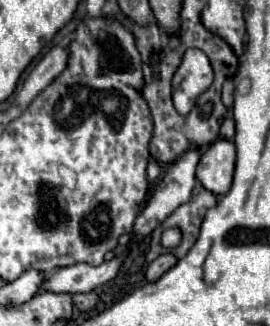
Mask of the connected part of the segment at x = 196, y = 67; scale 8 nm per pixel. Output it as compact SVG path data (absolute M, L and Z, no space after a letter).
M188 48L178 70L172 76L172 100L178 114L186 116L196 104L196 98L212 86L214 70L202 50Z

